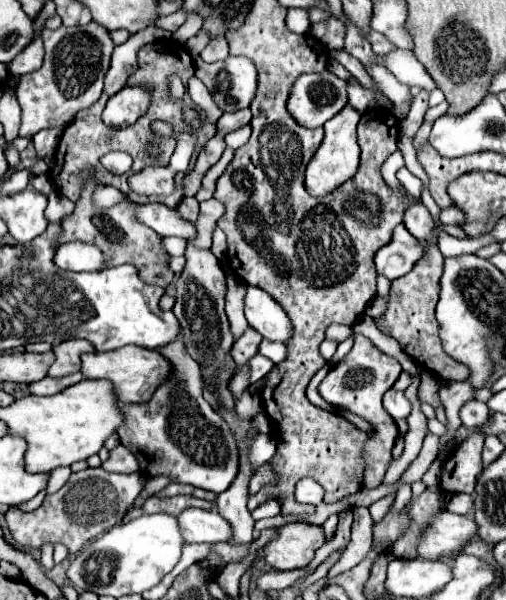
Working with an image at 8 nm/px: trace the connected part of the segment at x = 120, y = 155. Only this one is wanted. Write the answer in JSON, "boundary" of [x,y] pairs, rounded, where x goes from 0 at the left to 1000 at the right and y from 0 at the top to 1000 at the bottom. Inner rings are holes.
{"boundary":[[[215,253],[200,263],[200,273],[211,280],[213,285],[241,292],[259,283],[263,265],[247,253]]]}

